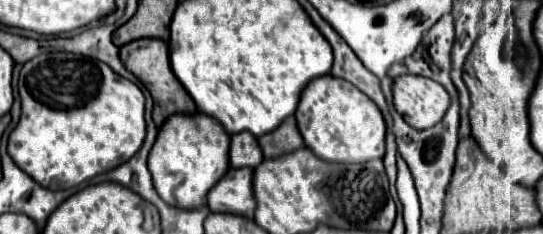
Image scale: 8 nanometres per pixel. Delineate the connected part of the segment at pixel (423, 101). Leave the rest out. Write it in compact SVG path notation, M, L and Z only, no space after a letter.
M414 74L398 76L392 92L396 112L418 130L436 126L450 106L450 96L438 82Z

